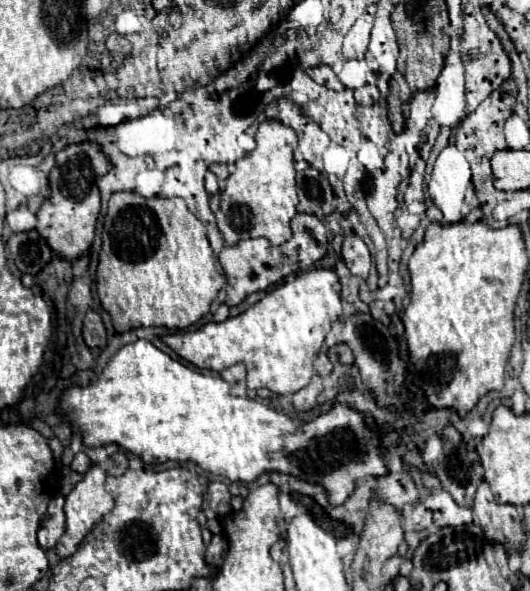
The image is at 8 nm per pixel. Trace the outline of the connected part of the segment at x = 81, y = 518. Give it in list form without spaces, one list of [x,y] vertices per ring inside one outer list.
[[[94,464],[84,478],[72,488],[72,492],[66,496],[66,504],[64,504],[64,514],[66,514],[66,532],[62,534],[62,538],[56,544],[56,554],[60,558],[68,558],[76,552],[78,544],[84,540],[84,536],[114,508],[114,500],[112,496],[106,492],[104,488],[104,480],[106,480],[106,470],[98,464]]]

